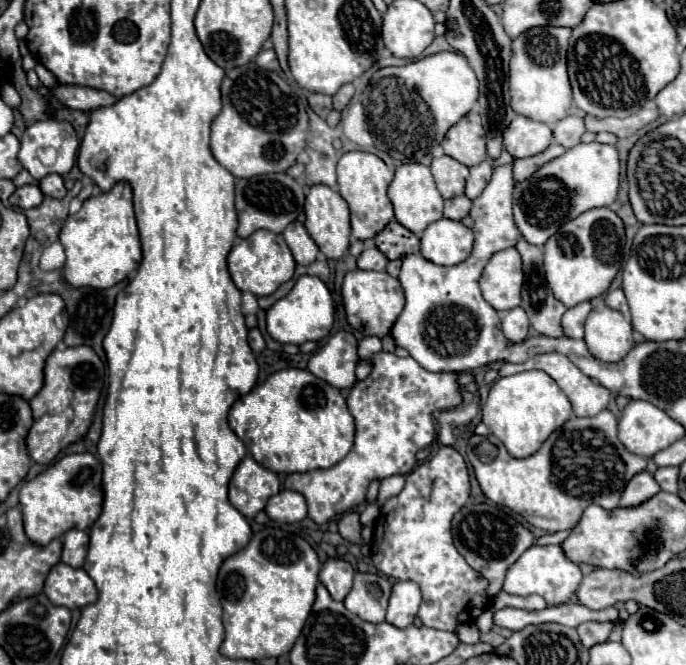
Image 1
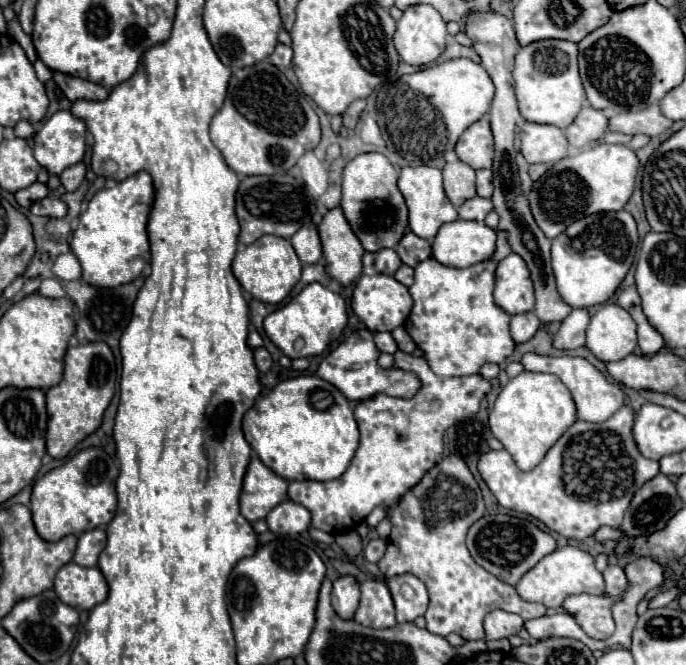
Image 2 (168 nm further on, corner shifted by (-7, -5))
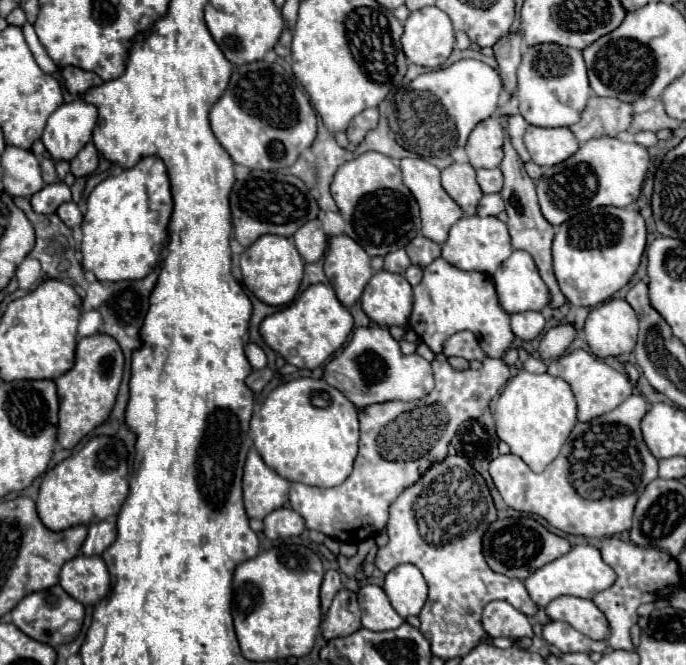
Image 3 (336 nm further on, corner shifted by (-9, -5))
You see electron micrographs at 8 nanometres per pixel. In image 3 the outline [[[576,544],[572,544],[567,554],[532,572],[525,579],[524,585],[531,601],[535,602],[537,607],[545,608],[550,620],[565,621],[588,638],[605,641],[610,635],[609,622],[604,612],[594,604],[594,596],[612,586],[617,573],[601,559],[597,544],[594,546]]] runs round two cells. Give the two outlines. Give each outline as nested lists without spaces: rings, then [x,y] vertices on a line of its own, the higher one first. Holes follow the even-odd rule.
[[[572,544],[567,554],[544,564],[525,579],[525,588],[537,607],[546,608],[550,602],[565,595],[594,599],[596,594],[607,590],[615,582],[617,573],[601,559],[597,544],[594,546],[576,546],[576,544]]]
[[[561,596],[550,602],[545,612],[550,620],[565,621],[592,640],[605,641],[609,638],[609,622],[604,612],[594,604],[594,599]]]

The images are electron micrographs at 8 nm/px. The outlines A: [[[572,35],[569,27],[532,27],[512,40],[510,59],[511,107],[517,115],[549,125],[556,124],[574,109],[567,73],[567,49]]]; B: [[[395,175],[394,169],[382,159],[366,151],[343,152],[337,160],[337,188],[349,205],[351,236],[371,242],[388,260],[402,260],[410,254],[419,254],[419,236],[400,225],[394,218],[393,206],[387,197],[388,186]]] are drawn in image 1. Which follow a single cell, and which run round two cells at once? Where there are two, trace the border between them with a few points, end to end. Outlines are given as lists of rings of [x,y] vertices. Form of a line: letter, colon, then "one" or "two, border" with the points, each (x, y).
A: one
B: two, border (393, 218), (381, 229), (371, 241)

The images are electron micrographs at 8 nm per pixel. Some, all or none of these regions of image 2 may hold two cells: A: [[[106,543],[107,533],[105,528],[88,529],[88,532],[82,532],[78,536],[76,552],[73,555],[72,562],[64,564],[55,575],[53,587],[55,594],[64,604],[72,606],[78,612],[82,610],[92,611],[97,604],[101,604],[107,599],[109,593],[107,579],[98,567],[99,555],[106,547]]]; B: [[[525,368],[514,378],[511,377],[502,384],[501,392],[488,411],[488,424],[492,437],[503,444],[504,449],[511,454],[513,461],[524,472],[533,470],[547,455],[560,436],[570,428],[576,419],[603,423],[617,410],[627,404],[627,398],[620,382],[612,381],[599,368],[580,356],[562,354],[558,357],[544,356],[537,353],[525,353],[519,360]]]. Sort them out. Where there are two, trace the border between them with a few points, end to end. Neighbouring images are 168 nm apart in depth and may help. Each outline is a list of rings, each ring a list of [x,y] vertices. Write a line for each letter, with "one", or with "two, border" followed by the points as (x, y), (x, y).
A: two, border (72, 562), (75, 561), (86, 566), (97, 566)
B: two, border (525, 371), (553, 373), (570, 393), (574, 402), (576, 418)

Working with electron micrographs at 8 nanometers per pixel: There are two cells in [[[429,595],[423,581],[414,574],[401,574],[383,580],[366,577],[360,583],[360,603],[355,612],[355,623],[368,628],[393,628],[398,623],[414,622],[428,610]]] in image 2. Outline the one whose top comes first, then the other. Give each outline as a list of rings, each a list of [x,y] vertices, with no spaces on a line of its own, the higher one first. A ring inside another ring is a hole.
[[[401,574],[383,579],[391,593],[397,623],[414,622],[428,610],[429,595],[423,581],[414,574]]]
[[[366,577],[360,583],[360,603],[354,619],[361,626],[375,629],[398,624],[391,593],[383,580]]]

